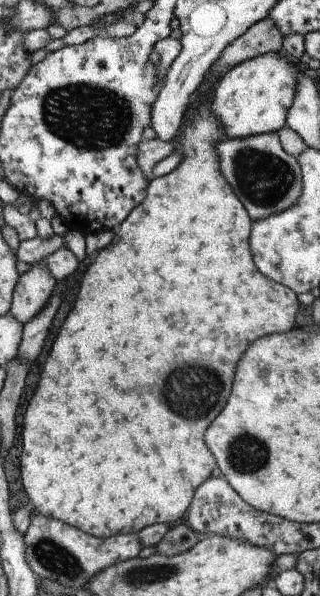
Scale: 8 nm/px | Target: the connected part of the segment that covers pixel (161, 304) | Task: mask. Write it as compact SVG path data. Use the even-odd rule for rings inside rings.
M208 101L197 103L195 109L189 104L184 115L183 129L176 134L177 145L175 146L175 149L181 153L181 161L167 175L149 181L143 201L136 205L114 230L111 242L94 254L93 262L85 269L79 281L75 301L51 343L45 363L41 367L35 391L27 401L27 407L21 419L23 425L21 425L19 471L30 508L34 513L62 521L96 538L105 539L117 534L136 534L140 529L153 524L172 525L183 521L195 489L210 477L213 467L216 466L213 455L203 445L201 437L209 421L213 421L213 417L223 409L227 401L237 357L257 337L286 332L296 326L295 313L297 313L298 305L296 293L287 286L264 276L257 271L257 267L251 261L251 255L247 249L247 237L249 237L252 221L249 221L241 203L233 197L231 187L221 177L219 165L217 165L215 143L223 135L221 125L209 111Z

